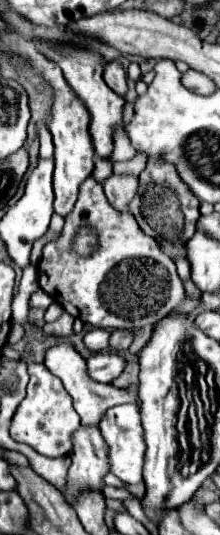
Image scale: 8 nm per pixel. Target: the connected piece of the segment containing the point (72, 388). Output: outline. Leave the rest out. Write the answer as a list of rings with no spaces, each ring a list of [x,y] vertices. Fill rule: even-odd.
[[[60,342],[58,346],[52,346],[46,354],[44,364],[54,376],[58,376],[64,382],[66,392],[74,400],[74,410],[82,418],[82,426],[98,426],[106,410],[116,406],[116,404],[138,403],[139,401],[138,384],[132,384],[132,386],[124,389],[117,389],[112,384],[102,384],[86,378],[86,360],[68,342]]]

